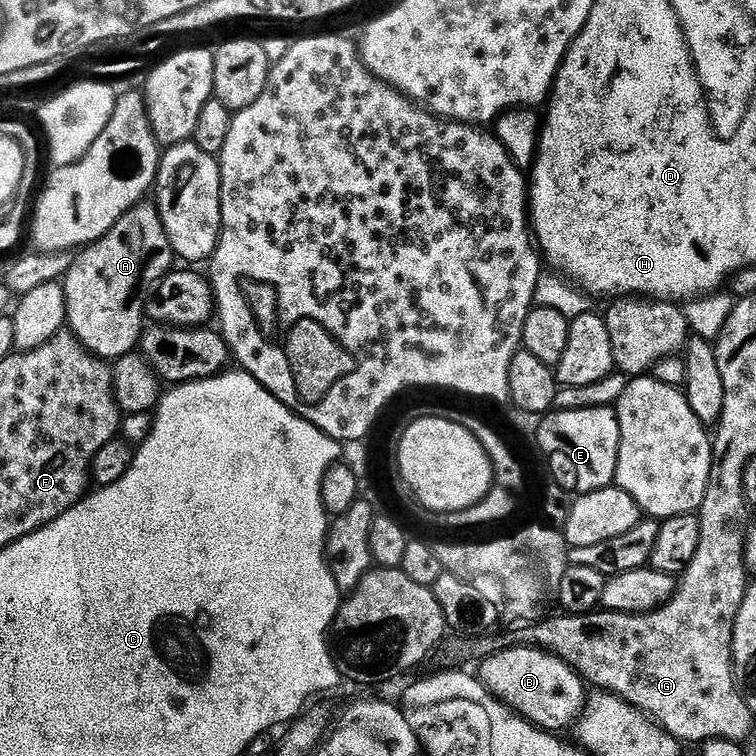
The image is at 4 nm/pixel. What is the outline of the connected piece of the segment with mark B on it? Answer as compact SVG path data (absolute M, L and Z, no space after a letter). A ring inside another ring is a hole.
M508 646L503 650L483 657L478 678L484 687L537 728L553 734L563 733L563 728L571 729L590 699L584 677L565 660L542 648Z

